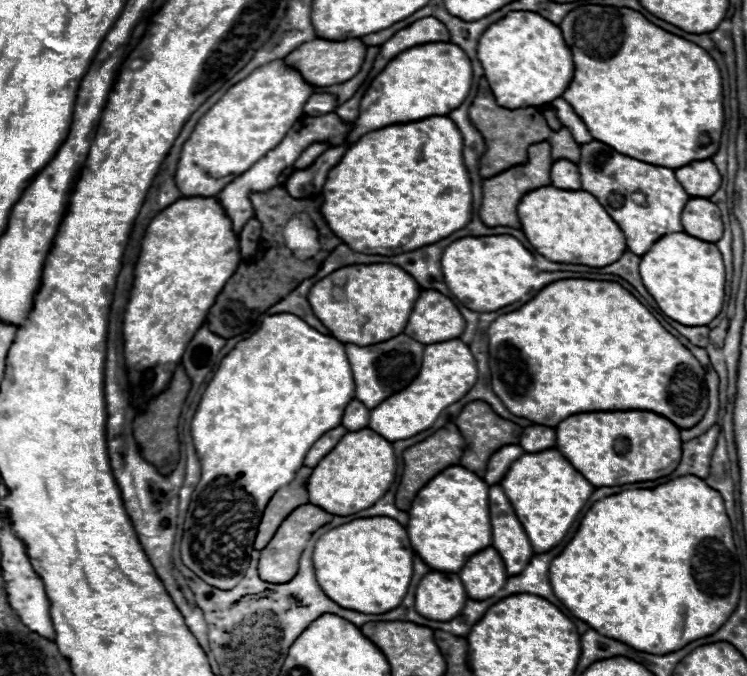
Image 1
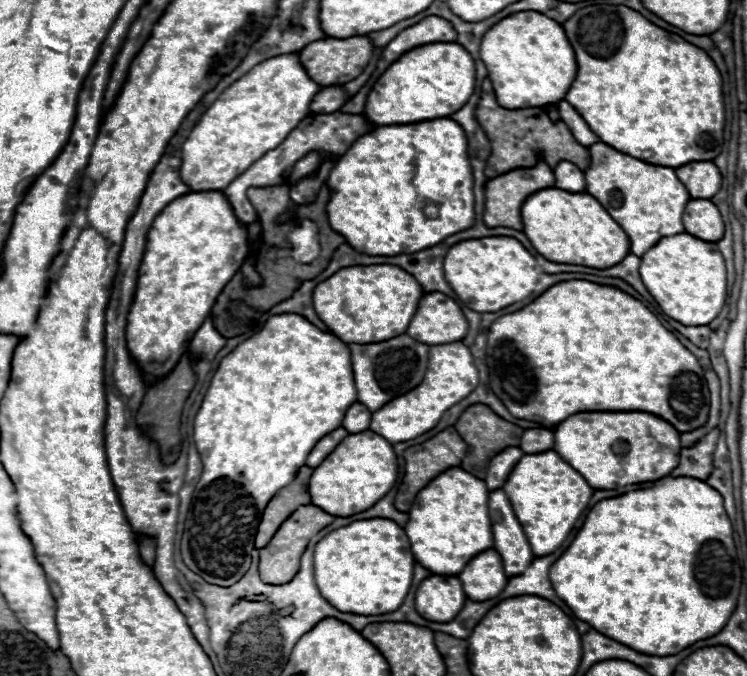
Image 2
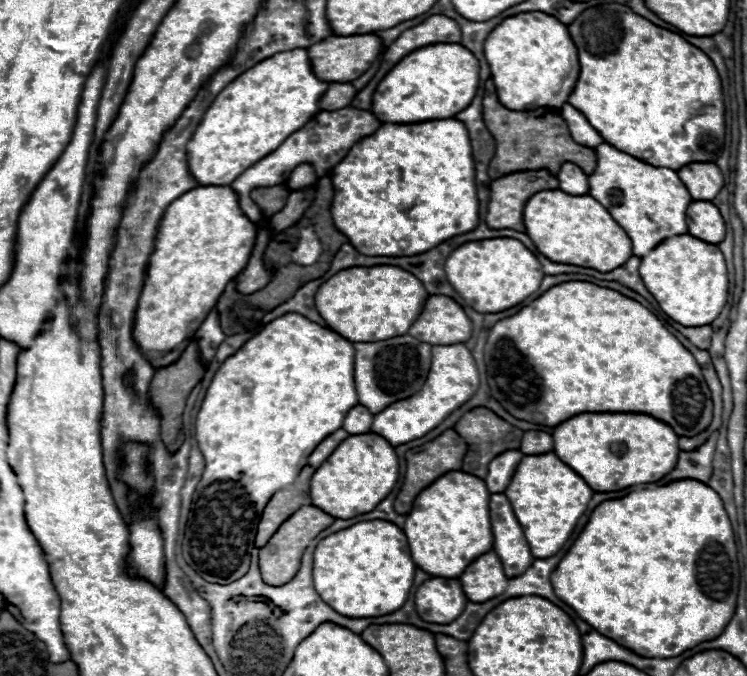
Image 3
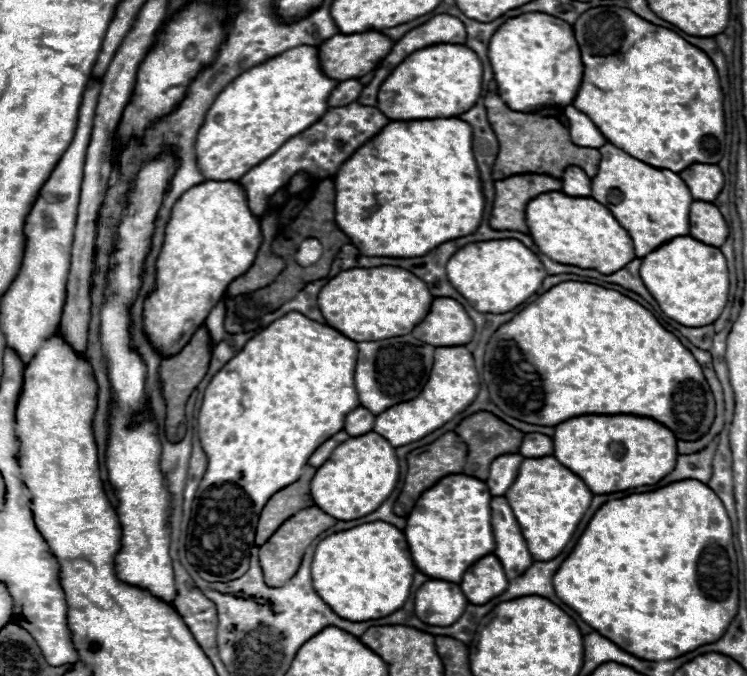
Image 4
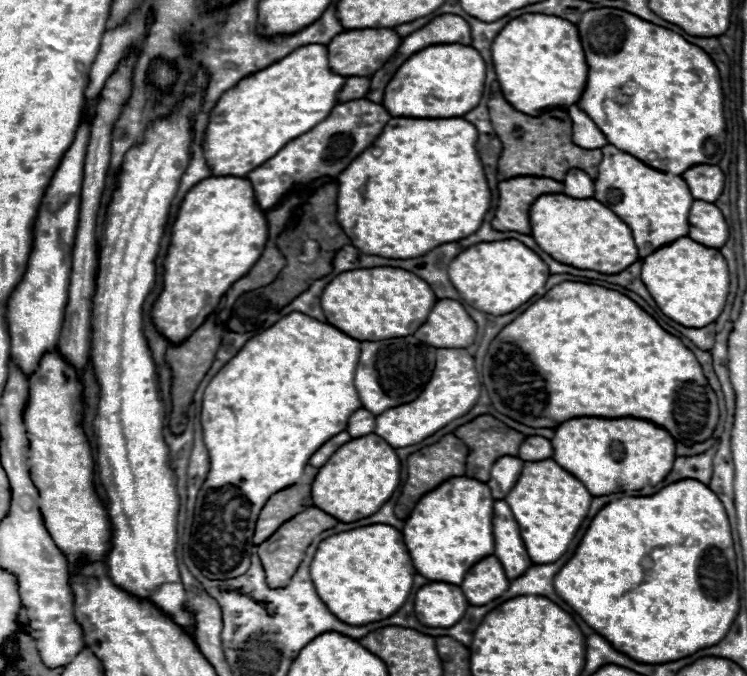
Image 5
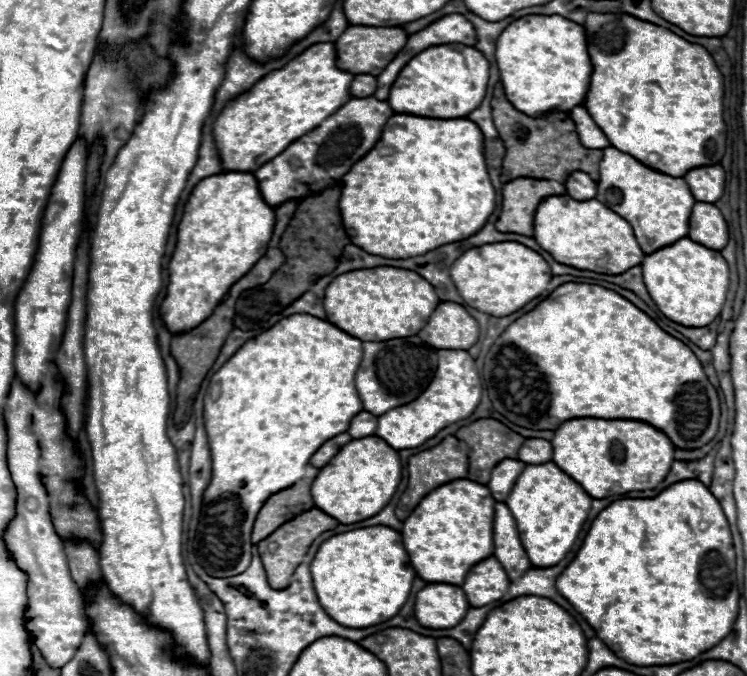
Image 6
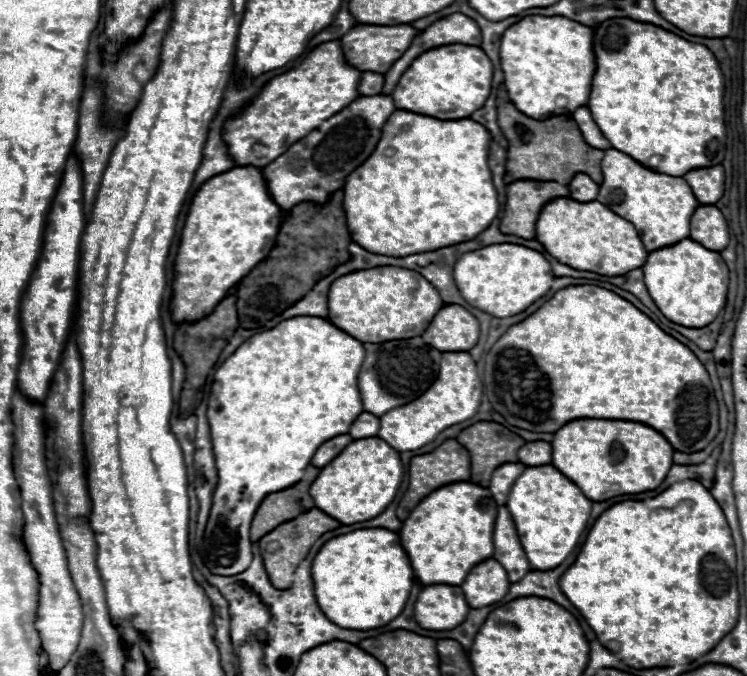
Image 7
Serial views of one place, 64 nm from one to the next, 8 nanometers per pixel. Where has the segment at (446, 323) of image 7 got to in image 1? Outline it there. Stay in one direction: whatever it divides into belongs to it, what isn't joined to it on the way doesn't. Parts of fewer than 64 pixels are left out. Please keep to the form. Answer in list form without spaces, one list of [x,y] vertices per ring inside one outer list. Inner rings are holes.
[[[422,290],[404,334],[422,344],[438,344],[460,338],[464,328],[466,320],[448,296],[436,290]]]

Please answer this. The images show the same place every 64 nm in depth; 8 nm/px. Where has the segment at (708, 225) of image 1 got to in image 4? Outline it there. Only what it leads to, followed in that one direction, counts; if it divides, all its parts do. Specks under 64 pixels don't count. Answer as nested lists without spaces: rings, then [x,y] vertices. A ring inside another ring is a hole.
[[[692,202],[690,210],[690,236],[708,246],[720,248],[728,238],[728,226],[720,210],[710,202]]]

